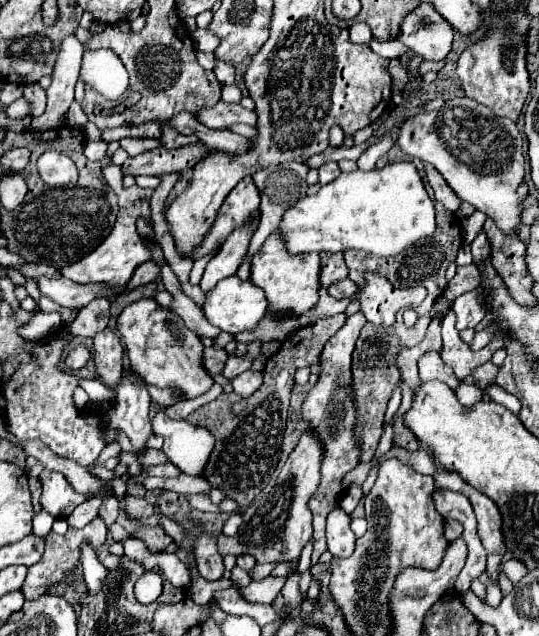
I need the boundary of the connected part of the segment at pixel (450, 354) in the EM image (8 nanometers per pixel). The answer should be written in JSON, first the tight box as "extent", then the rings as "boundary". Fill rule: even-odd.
{"extent":[440,311,504,379],"boundary":[[[448,311],[446,317],[442,317],[442,341],[444,349],[440,357],[446,365],[454,369],[454,375],[458,379],[470,377],[474,367],[490,361],[494,351],[504,347],[504,341],[500,341],[500,337],[494,337],[484,349],[472,351],[472,347],[460,339],[460,333],[456,329],[456,315],[452,311]]]}

